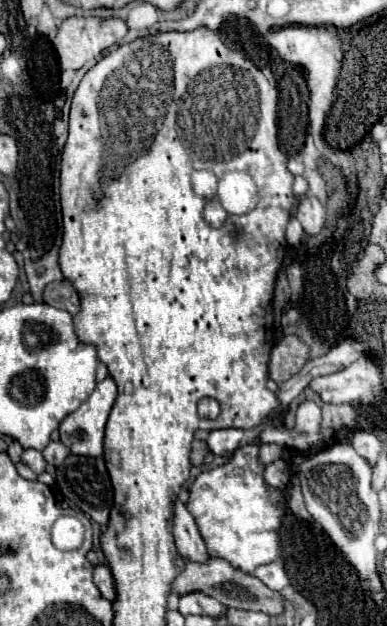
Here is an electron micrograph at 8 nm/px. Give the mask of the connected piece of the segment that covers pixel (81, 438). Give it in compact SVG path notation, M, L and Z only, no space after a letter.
M105 377L103 381L97 383L95 391L89 395L87 401L83 401L79 405L79 409L75 409L73 413L69 413L61 425L59 425L59 433L61 433L61 443L65 447L69 447L69 451L73 455L85 455L85 457L103 457L103 431L105 431L105 423L107 417L111 413L111 407L115 403L117 397L117 387L115 381L111 377Z

